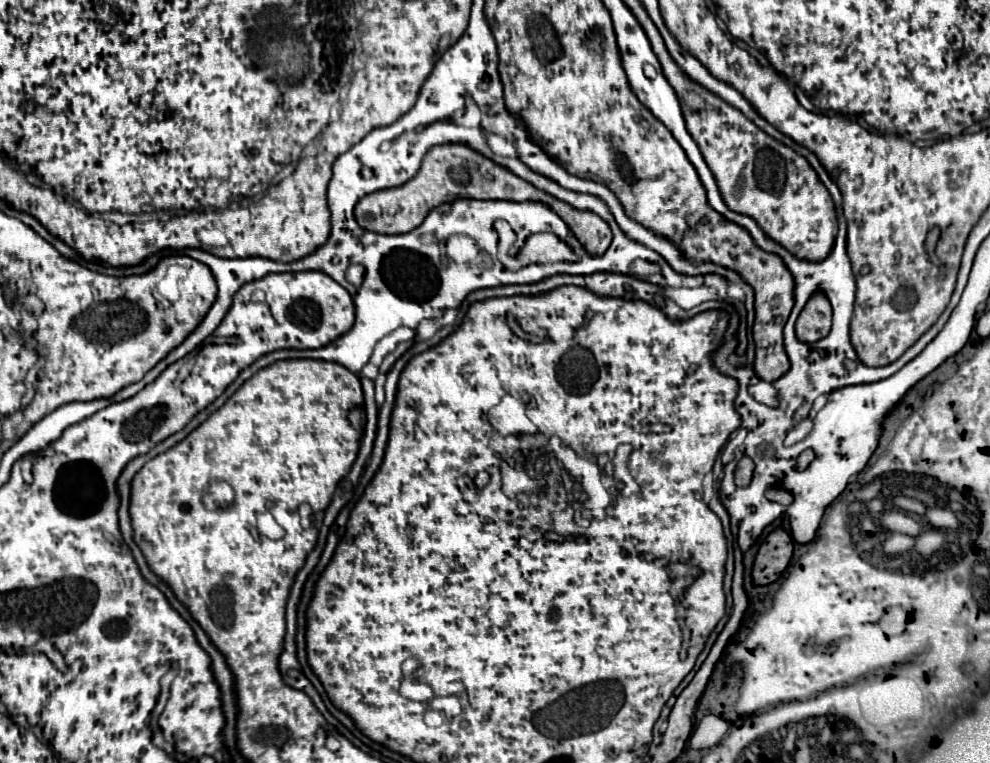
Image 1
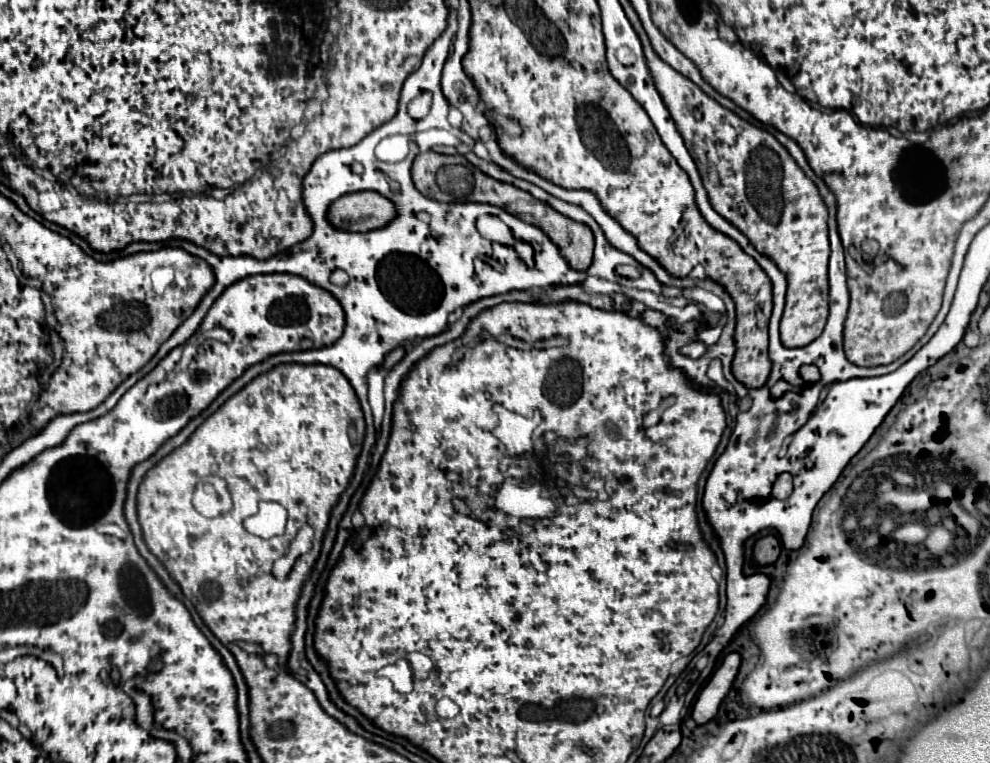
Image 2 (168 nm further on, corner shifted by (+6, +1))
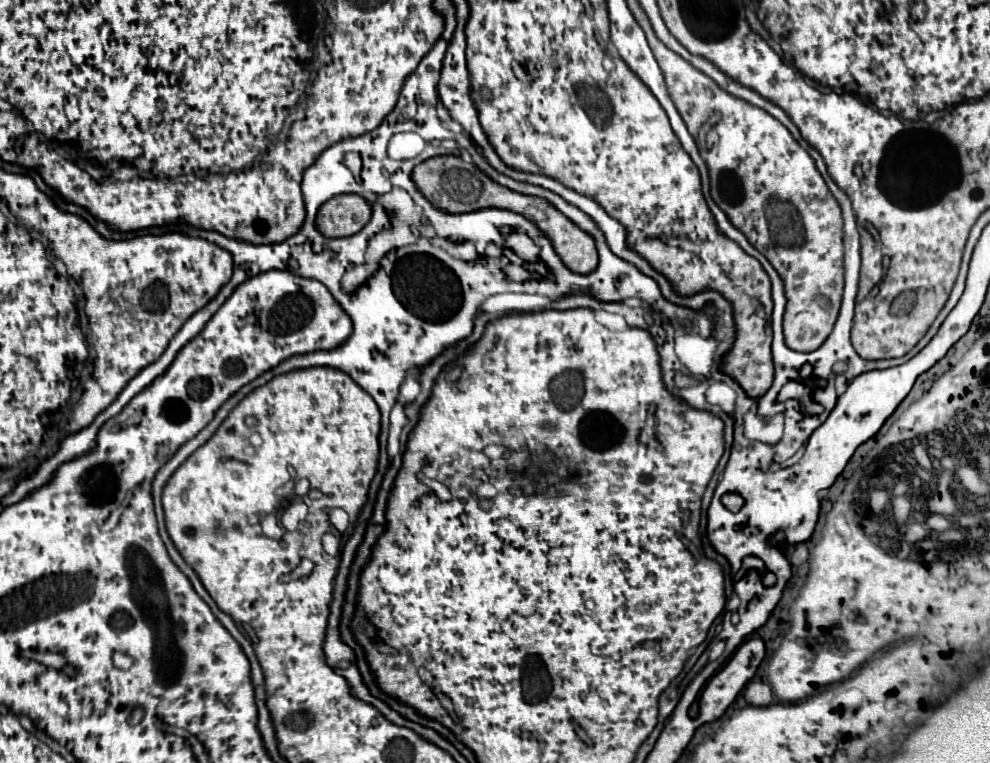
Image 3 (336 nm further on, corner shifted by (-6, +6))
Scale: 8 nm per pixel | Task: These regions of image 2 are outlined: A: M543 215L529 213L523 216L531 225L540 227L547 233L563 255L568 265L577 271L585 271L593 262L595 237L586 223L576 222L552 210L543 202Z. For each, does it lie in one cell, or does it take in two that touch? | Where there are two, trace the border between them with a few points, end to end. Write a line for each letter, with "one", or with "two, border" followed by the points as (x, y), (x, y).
A: one

